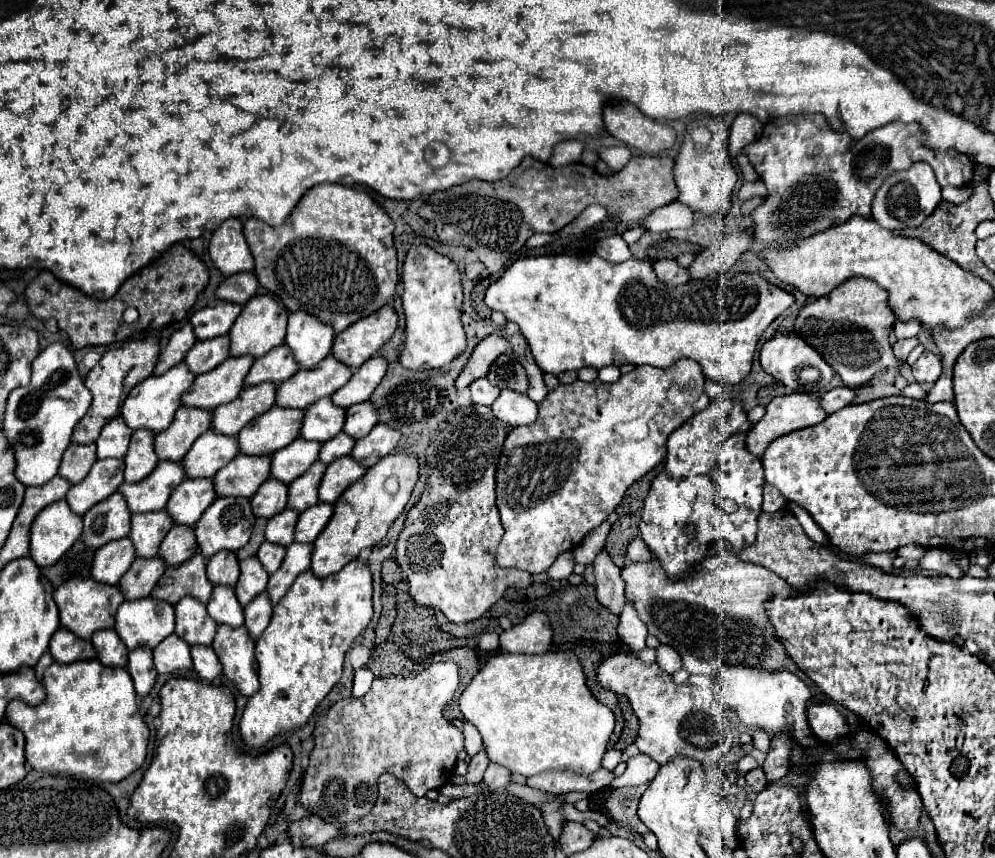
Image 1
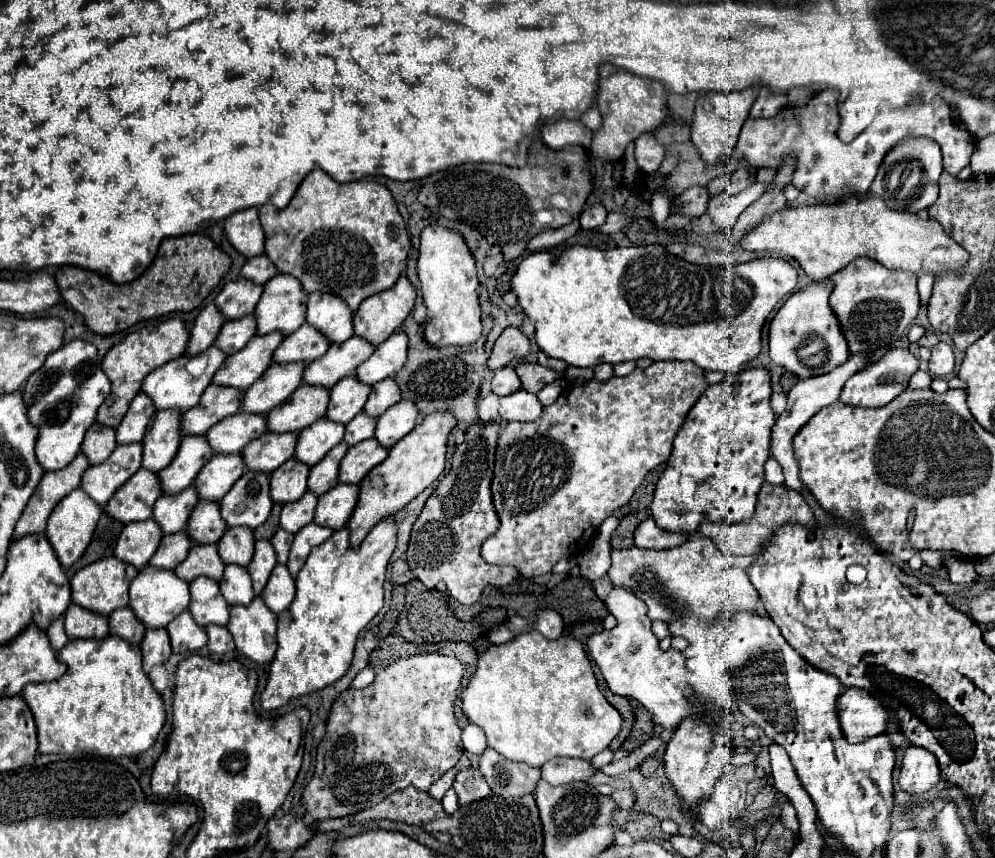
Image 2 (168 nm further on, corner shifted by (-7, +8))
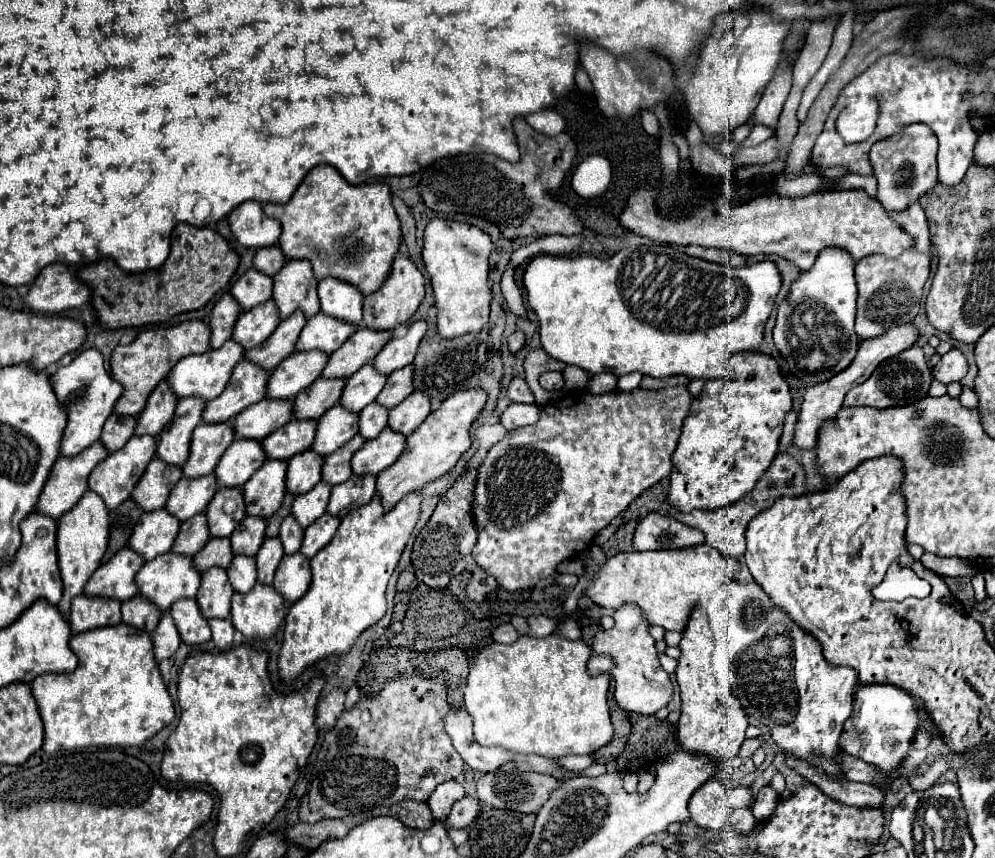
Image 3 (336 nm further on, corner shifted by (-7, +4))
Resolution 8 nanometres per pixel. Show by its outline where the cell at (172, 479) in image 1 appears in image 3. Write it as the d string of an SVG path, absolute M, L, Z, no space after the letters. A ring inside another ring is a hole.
M231 421L223 425L197 425L191 441L189 461L183 465L185 477L203 477L213 473L215 465L223 457L225 449L233 443L235 429L231 429Z

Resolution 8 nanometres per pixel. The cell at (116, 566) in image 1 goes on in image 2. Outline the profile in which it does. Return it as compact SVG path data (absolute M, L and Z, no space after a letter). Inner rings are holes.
M153 519L129 523L121 531L113 555L123 563L141 569L155 553L161 537L161 529Z

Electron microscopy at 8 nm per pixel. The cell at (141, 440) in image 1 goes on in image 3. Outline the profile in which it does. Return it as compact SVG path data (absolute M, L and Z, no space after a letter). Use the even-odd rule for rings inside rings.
M199 397L179 399L171 425L167 425L159 435L159 445L157 445L159 459L163 459L169 465L179 465L179 467L185 465L185 461L189 459L191 435L193 429L201 423L201 413L205 405L207 401L199 401Z

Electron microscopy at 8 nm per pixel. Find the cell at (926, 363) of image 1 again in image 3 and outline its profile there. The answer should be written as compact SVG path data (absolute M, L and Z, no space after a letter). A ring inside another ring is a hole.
M951 349L933 367L933 377L937 381L949 385L953 381L961 381L967 375L967 371L969 371L969 363L967 363L965 355L959 349Z

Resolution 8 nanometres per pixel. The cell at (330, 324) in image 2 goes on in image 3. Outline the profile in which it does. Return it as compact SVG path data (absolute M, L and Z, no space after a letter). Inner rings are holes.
M325 277L323 281L319 281L319 299L323 313L347 323L361 323L363 295L355 285L339 281L335 277Z

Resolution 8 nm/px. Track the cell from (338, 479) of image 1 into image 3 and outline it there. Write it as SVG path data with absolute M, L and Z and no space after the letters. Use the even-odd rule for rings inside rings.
M385 427L379 437L367 441L355 455L353 455L353 473L381 473L383 469L391 467L405 449L405 437L395 433L391 427Z

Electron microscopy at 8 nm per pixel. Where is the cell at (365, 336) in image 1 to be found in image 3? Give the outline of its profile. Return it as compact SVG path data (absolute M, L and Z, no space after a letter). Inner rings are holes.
M399 251L393 259L393 269L391 269L389 277L383 281L383 285L377 291L365 295L363 325L371 327L371 329L379 329L379 331L395 329L395 325L405 323L413 317L413 313L417 311L423 297L425 297L425 279L421 275L421 271L411 261L411 257L405 255L405 251Z

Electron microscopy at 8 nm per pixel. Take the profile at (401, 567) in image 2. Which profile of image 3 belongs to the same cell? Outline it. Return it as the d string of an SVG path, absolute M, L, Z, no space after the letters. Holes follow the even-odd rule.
M403 571L403 573L399 575L399 581L397 581L397 591L411 591L411 589L415 589L417 585L419 585L417 577L415 577L411 571Z

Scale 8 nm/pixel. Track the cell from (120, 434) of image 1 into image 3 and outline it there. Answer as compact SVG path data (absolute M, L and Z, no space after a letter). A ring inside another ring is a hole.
M161 381L149 395L143 413L139 415L135 435L159 435L171 423L171 417L175 413L175 401L179 399L175 397L175 393L171 393L167 381Z

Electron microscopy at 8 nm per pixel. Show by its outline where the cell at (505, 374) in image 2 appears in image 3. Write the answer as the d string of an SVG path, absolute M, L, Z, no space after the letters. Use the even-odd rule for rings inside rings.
M515 377L515 379L511 381L507 393L509 393L509 399L511 399L513 403L535 403L535 397L533 397L527 381L521 379L521 377Z

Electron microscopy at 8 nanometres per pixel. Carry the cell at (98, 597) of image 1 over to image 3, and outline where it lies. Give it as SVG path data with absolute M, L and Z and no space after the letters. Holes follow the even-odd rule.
M133 549L117 551L105 565L101 565L89 579L85 595L111 597L127 601L139 593L135 585L135 573L143 567L143 557Z

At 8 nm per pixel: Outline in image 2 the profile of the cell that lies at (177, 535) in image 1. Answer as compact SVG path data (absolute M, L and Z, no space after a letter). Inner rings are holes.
M199 501L193 513L189 515L185 533L193 543L217 543L221 535L225 533L227 525L223 523L219 515L219 503L211 501Z

